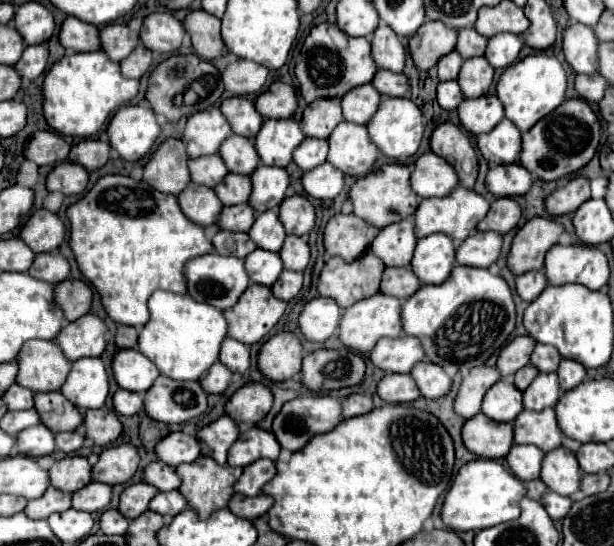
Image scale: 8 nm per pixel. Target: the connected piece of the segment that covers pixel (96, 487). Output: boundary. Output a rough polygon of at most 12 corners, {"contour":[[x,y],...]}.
{"contour":[[88,483],[72,495],[72,507],[88,513],[104,511],[112,487]]}

